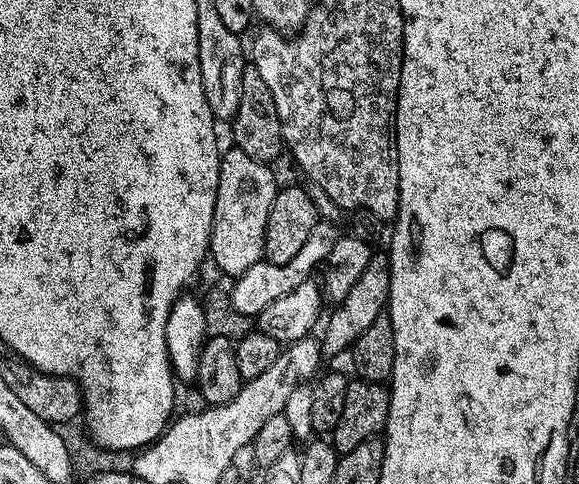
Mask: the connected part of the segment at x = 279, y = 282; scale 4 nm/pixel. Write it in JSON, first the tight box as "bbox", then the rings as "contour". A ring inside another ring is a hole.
{"bbox":[230,220,340,317],"contour":[[[319,220],[315,228],[312,228],[307,243],[296,252],[296,256],[292,256],[288,264],[276,265],[275,262],[268,262],[263,258],[239,275],[232,292],[230,290],[231,307],[244,316],[257,317],[268,304],[274,303],[280,296],[287,295],[293,288],[307,281],[313,275],[311,273],[314,268],[321,267],[335,247],[340,232],[336,230],[334,224],[330,220]]]}

